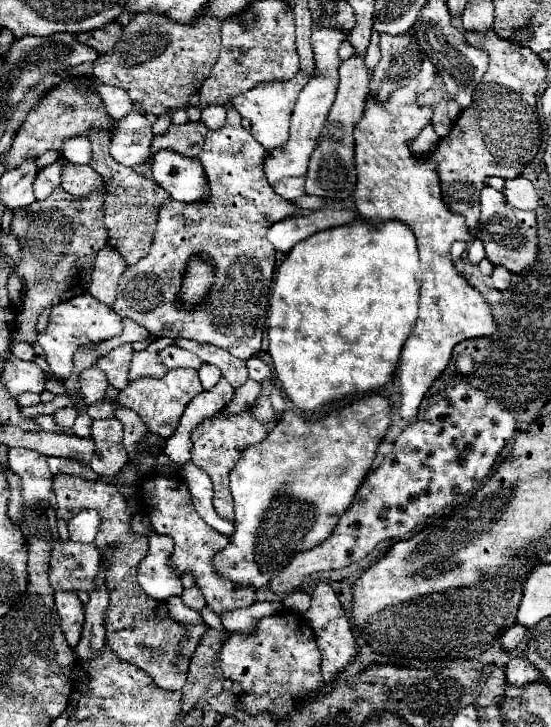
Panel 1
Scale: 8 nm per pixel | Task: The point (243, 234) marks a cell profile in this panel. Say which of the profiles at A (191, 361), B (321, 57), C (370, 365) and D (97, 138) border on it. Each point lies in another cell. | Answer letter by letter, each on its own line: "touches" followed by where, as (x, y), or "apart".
A: touches (160, 358)
B: touches (270, 182)
C: touches (268, 302)
D: touches (152, 234)

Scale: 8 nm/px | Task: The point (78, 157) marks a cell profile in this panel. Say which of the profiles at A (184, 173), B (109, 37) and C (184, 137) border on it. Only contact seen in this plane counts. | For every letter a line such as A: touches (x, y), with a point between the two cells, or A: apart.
A: apart
B: apart
C: apart

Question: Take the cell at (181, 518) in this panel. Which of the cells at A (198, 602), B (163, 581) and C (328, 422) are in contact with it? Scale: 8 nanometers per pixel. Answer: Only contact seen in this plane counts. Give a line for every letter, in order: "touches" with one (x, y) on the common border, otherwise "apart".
A: touches (202, 594)
B: touches (170, 552)
C: touches (225, 577)

